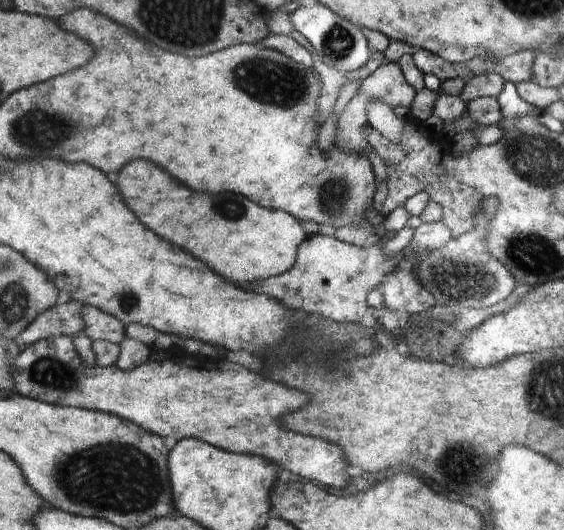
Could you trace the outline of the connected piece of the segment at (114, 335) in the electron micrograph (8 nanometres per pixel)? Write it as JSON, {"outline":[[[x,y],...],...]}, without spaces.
{"outline":[[[86,306],[84,311],[87,323],[84,334],[94,341],[110,340],[122,345],[127,340],[127,325],[119,317],[96,306]]]}

